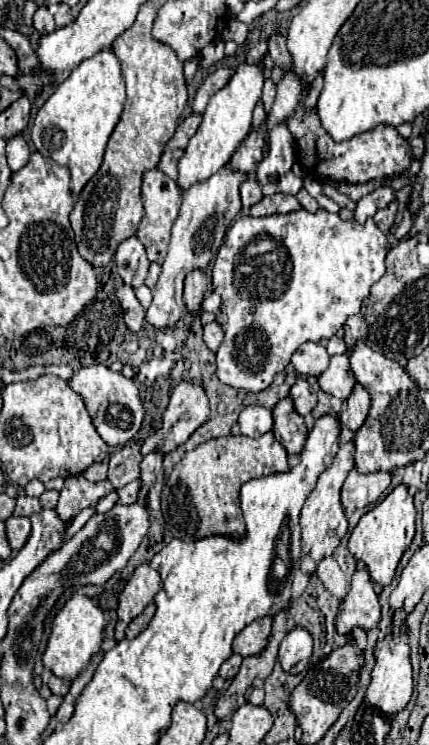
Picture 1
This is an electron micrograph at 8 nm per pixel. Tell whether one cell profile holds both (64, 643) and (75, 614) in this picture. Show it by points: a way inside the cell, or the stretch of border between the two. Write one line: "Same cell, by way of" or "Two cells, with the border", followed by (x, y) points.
Same cell, by way of (68, 632)

